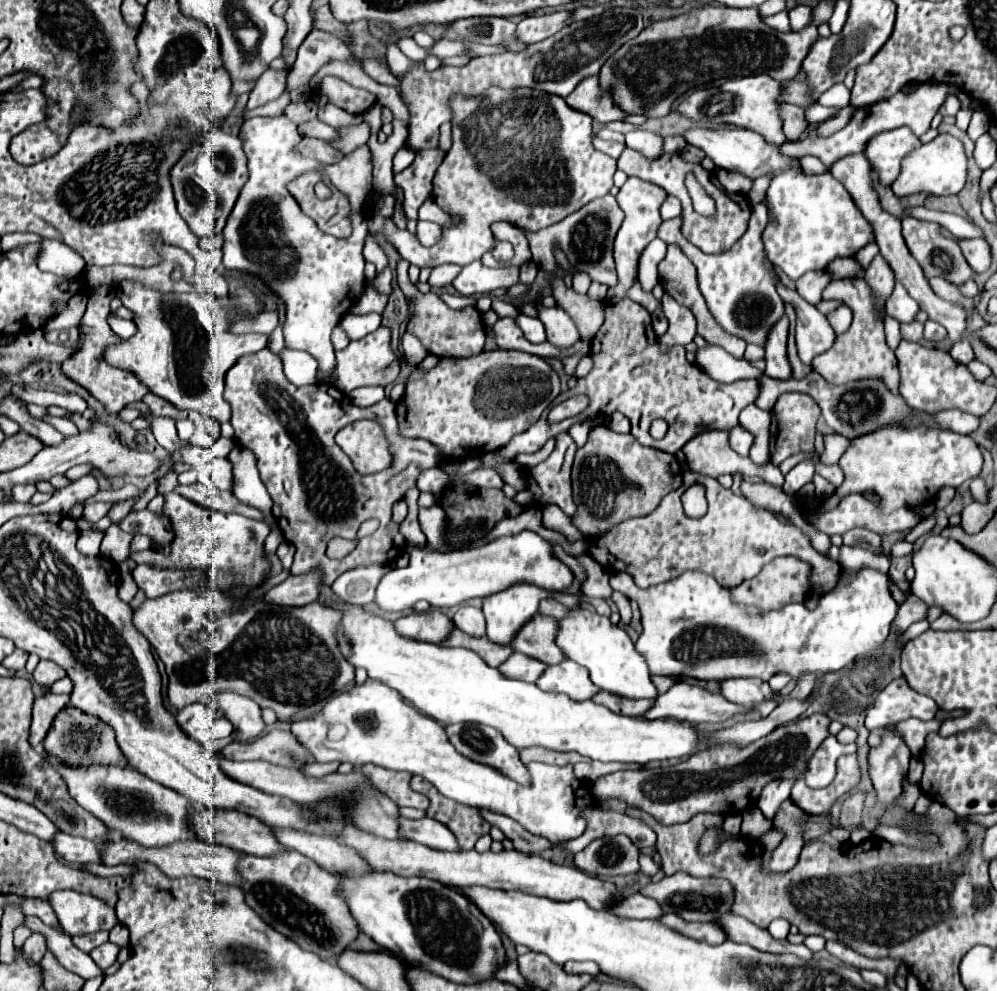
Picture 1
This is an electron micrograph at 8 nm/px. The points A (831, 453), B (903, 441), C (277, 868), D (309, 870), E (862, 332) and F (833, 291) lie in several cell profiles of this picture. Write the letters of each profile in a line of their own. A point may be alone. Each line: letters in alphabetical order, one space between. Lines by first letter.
A
B
C D
E F

